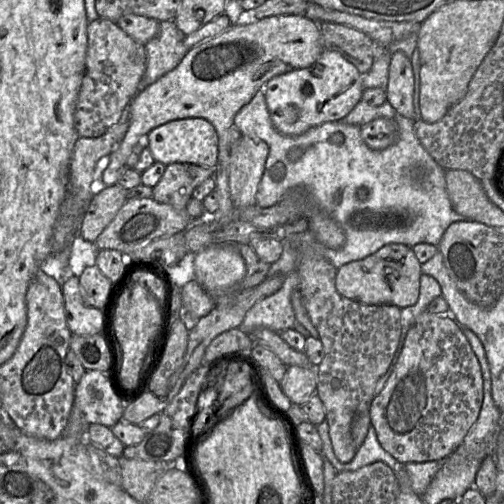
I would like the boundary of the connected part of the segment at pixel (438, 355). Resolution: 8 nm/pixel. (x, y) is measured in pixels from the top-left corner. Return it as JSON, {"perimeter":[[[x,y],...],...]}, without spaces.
{"perimeter":[[[428,310],[420,314],[409,329],[403,349],[383,390],[374,397],[370,405],[371,426],[376,430],[377,438],[382,448],[399,463],[443,461],[449,457],[464,441],[470,429],[476,423],[483,404],[483,379],[480,364],[466,336],[458,324],[448,314],[432,314]]]}

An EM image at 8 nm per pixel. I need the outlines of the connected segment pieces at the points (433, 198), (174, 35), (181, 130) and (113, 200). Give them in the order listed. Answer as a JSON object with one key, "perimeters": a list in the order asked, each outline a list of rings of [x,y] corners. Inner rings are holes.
{"perimeters":[[[[263,89],[257,91],[234,117],[233,124],[241,135],[251,139],[259,139],[265,142],[269,149],[264,172],[256,193],[256,204],[261,208],[269,208],[282,200],[287,193],[293,193],[292,221],[307,218],[313,212],[324,212],[330,217],[336,217],[339,225],[344,229],[345,235],[348,236],[348,244],[344,252],[340,255],[329,255],[334,260],[337,258],[337,269],[349,262],[362,260],[388,244],[399,243],[413,248],[417,244],[427,243],[438,247],[446,229],[452,223],[467,219],[454,210],[447,192],[447,170],[435,161],[419,141],[414,129],[414,120],[399,113],[389,119],[393,119],[397,125],[397,140],[384,150],[372,150],[363,141],[360,126],[346,124],[342,121],[325,122],[298,136],[281,134],[272,124]],[[335,133],[344,135],[344,142],[341,145],[331,143],[331,136]],[[409,166],[424,166],[427,169],[427,180],[415,183],[406,175],[406,168]],[[360,188],[365,188],[368,192],[367,199],[364,201],[359,201],[356,196]],[[365,209],[393,210],[400,214],[400,225],[390,230],[357,230],[353,228],[350,216]]],[[[174,21],[160,22],[159,33],[145,45],[146,69],[137,92],[179,65],[189,50],[184,44],[184,37]]],[[[184,118],[169,121],[152,129],[144,139],[155,162],[165,166],[190,163],[215,169],[218,157],[218,136],[214,126],[203,118]]],[[[115,184],[93,195],[82,218],[79,236],[90,242],[95,242],[127,201],[125,190]]]]}

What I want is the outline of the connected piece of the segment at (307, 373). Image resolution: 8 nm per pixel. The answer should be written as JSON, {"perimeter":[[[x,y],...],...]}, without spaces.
{"perimeter":[[[288,366],[279,383],[291,403],[303,405],[316,393],[317,366],[312,368]]]}

